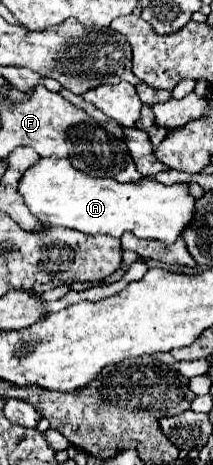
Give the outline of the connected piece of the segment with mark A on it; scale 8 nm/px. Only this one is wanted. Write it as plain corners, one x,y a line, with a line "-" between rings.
40,158
22,176
18,192
24,198
24,204
30,208
30,212
34,216
38,216
38,220
42,224
74,228
84,234
110,234
110,236
120,238
124,232
134,232
138,238
174,242
180,236
180,232
192,222
192,214
194,214
194,196
188,192
186,184
176,182
172,186
164,186
150,178
144,178
140,182
120,184
112,178
88,176
88,174
76,170
66,158

